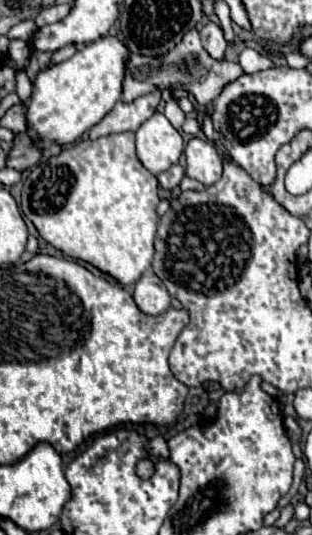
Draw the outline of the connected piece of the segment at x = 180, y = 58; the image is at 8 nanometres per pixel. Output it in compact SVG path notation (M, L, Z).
M190 30L184 38L182 44L178 44L174 50L170 50L164 56L158 58L146 58L146 56L128 56L126 62L126 76L122 82L122 102L132 102L138 96L144 96L156 88L166 90L166 88L174 88L174 86L182 86L186 92L190 92L198 106L208 108L212 104L212 100L220 94L222 86L236 80L242 72L242 68L234 62L226 62L226 60L212 60L208 56L208 52L202 48L200 44L200 36L196 30Z

